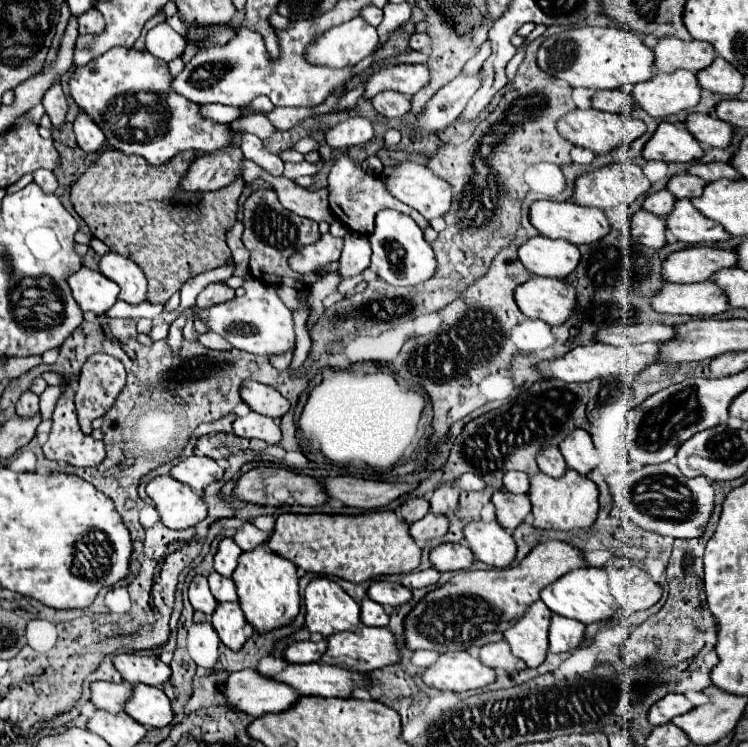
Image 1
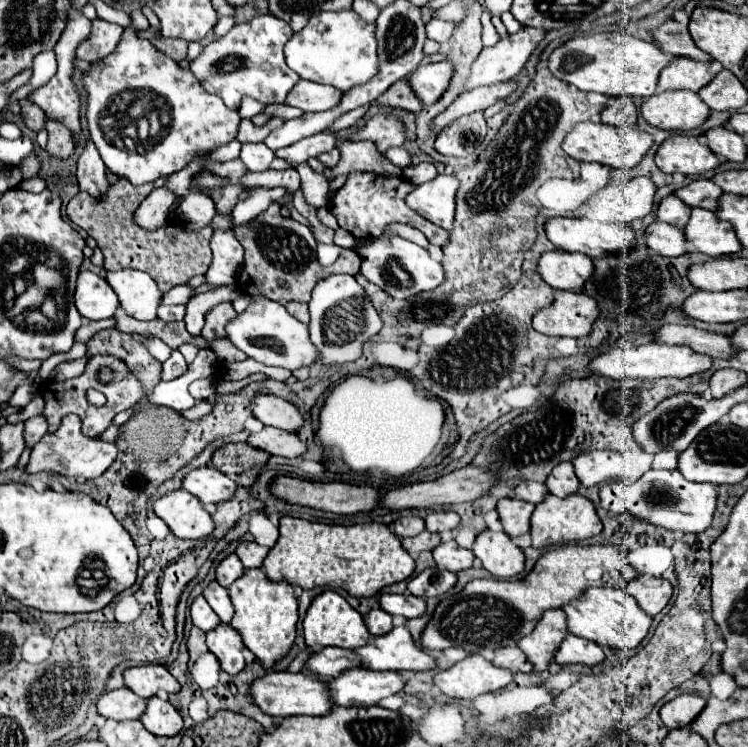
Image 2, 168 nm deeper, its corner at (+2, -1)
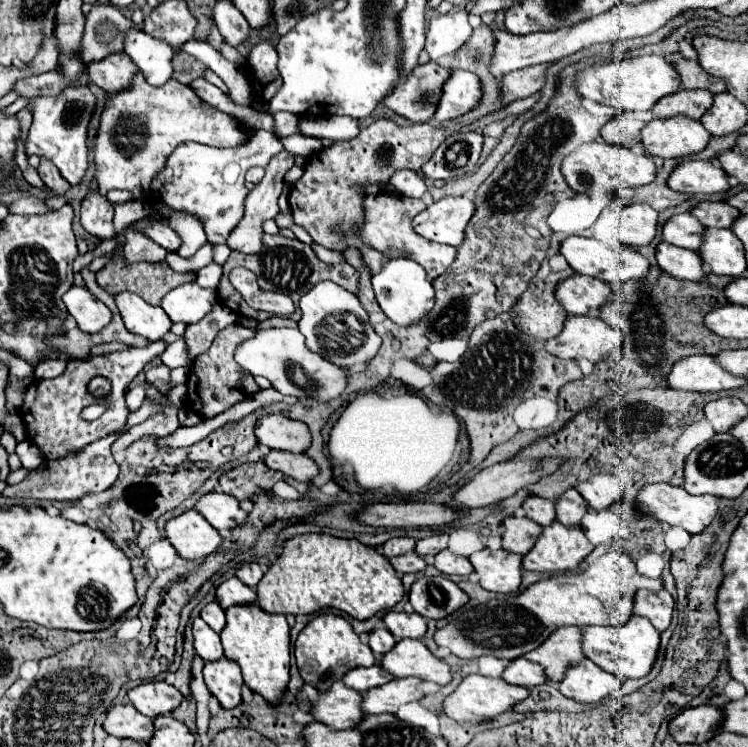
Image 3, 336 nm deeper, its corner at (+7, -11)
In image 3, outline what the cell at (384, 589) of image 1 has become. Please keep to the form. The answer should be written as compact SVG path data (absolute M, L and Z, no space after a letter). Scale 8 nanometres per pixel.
M389 611L383 617L383 623L397 639L405 639L405 637L421 639L427 631L427 619L417 615L417 613L393 613L393 611Z

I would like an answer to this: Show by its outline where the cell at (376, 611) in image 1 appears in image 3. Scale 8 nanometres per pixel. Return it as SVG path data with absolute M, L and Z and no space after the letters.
M379 625L377 629L373 629L369 633L369 647L373 649L375 655L383 655L391 647L395 647L395 637L391 635L389 629L385 629L383 625Z

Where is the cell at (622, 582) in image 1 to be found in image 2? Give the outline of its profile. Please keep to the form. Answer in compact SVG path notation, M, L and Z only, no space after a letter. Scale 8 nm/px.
M638 575L634 581L630 581L630 585L626 585L626 591L648 615L660 613L672 597L672 585L666 579L656 579L648 575Z

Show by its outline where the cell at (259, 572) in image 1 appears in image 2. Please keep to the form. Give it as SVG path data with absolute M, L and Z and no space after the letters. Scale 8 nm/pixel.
M246 569L238 581L230 585L230 599L234 603L234 617L230 625L242 635L244 645L256 655L266 669L288 653L296 639L298 599L294 587L286 581L270 581L262 569Z

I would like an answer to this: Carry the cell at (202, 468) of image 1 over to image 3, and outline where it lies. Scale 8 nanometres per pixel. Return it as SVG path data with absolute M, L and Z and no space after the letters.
M209 493L197 501L197 511L217 529L229 531L245 525L247 513L241 509L239 501L225 493Z

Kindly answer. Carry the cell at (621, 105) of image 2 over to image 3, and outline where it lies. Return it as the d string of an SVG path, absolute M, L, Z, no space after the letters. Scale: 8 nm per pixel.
M623 111L621 115L617 115L615 119L611 119L603 129L601 129L601 137L617 147L625 147L631 149L633 145L639 143L639 135L641 135L641 127L645 127L643 119L637 119L633 113Z

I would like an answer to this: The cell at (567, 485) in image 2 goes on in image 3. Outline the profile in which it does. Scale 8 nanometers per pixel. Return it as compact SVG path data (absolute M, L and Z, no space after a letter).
M569 489L557 499L555 509L557 519L565 523L565 527L581 527L581 519L587 513L587 503L575 489Z

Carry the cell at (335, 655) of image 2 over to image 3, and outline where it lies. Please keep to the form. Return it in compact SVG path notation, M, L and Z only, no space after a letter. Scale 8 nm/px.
M373 665L373 667L357 667L353 671L347 671L343 683L347 683L347 687L351 689L367 691L369 687L379 687L381 683L389 683L389 679L393 679L393 675L389 675L379 665Z

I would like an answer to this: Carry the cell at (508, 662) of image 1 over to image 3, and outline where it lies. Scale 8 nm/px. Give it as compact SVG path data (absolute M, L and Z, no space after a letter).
M525 657L511 661L511 665L503 673L503 679L509 681L511 685L521 685L521 687L527 687L527 689L547 683L547 675L545 675L543 667L527 661Z

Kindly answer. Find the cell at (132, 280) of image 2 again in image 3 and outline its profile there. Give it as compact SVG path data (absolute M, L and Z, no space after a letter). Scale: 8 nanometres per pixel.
M125 291L121 295L115 295L115 303L129 333L141 335L153 343L161 341L171 329L171 319L167 317L167 313L161 307L145 303L139 295L131 295Z

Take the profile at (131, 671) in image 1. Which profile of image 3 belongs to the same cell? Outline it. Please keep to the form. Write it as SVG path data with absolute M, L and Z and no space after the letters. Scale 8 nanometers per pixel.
M149 681L131 689L129 701L139 713L155 719L159 715L169 715L173 709L177 709L183 701L183 695L165 681Z

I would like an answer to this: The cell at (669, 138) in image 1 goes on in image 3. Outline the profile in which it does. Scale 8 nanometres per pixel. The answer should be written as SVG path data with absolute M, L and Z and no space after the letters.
M685 161L669 177L673 191L691 195L713 195L731 189L729 177L717 161Z

